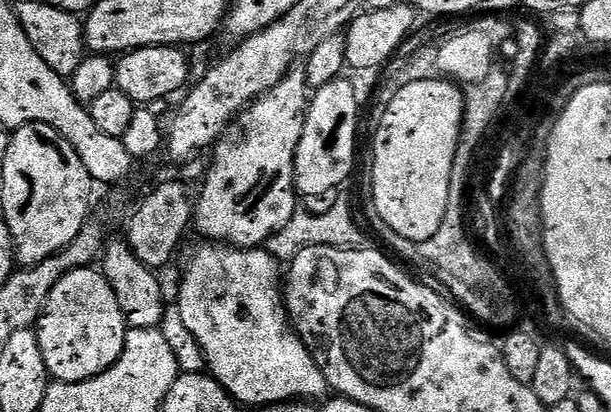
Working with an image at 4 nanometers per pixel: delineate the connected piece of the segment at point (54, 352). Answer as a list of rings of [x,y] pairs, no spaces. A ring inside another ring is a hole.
[[[85,267],[64,273],[62,279],[54,283],[35,331],[38,347],[42,347],[42,359],[48,368],[49,378],[53,382],[65,381],[68,385],[79,386],[86,379],[102,375],[102,371],[109,369],[118,360],[124,350],[129,326],[124,321],[122,308],[118,305],[118,296],[111,283],[99,268]]]

